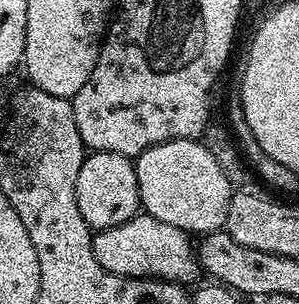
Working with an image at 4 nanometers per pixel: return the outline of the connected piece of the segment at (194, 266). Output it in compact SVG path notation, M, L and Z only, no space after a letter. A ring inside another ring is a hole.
M139 212L116 227L97 230L93 234L96 263L112 275L121 277L156 277L160 281L187 283L200 266L191 238L172 223L160 223L151 213Z

